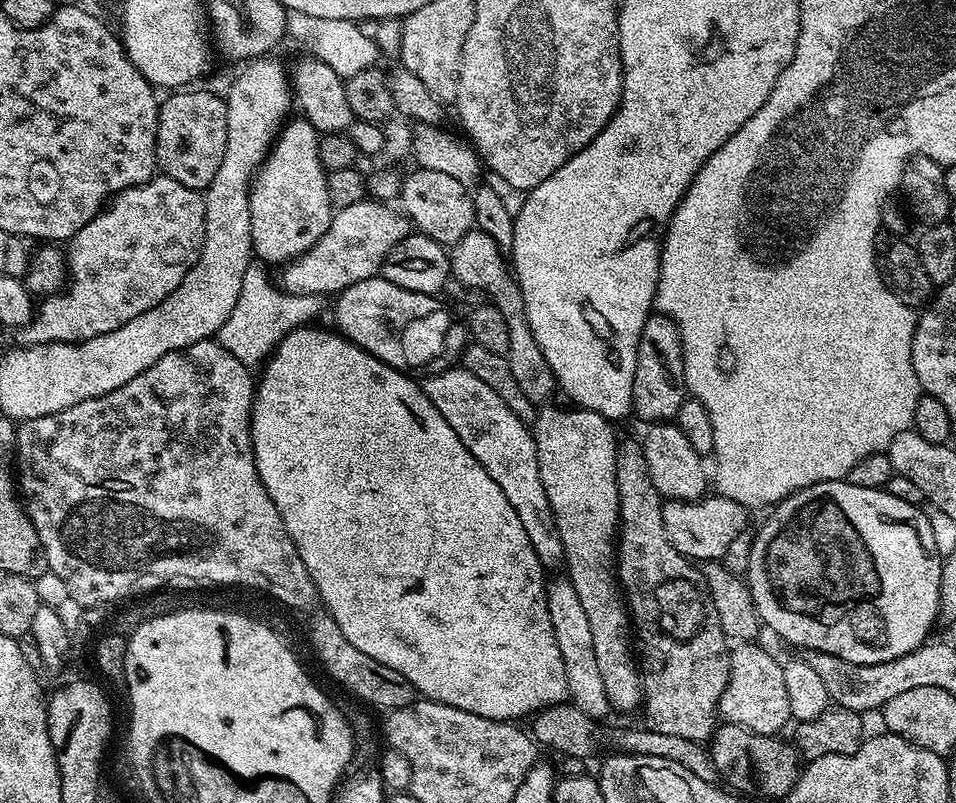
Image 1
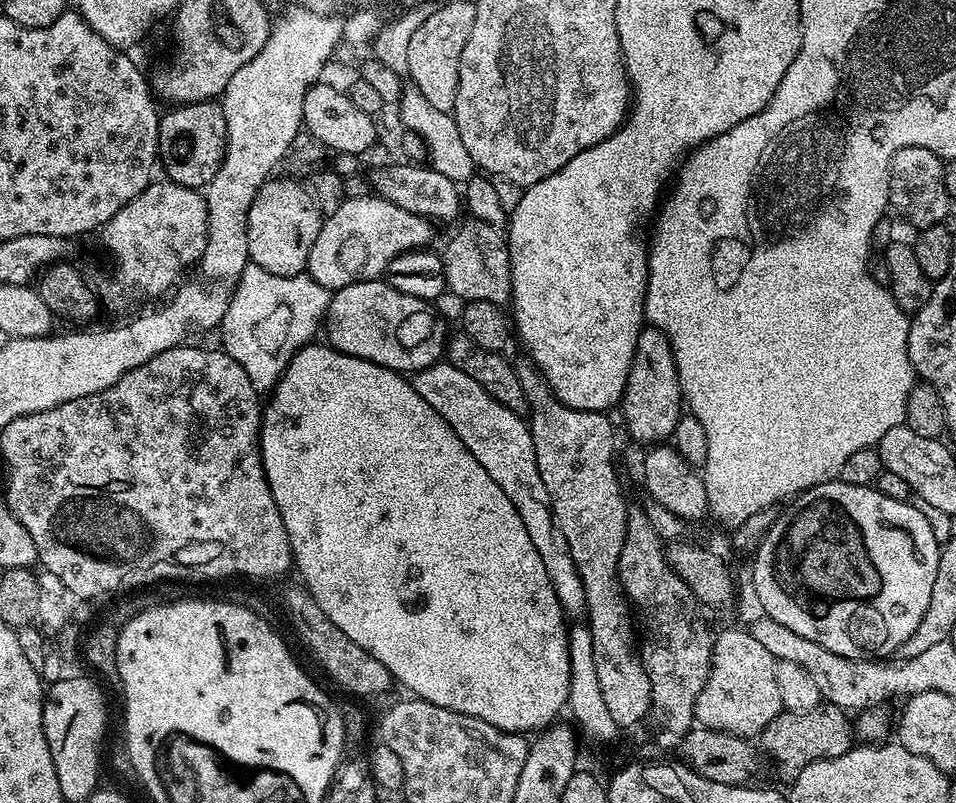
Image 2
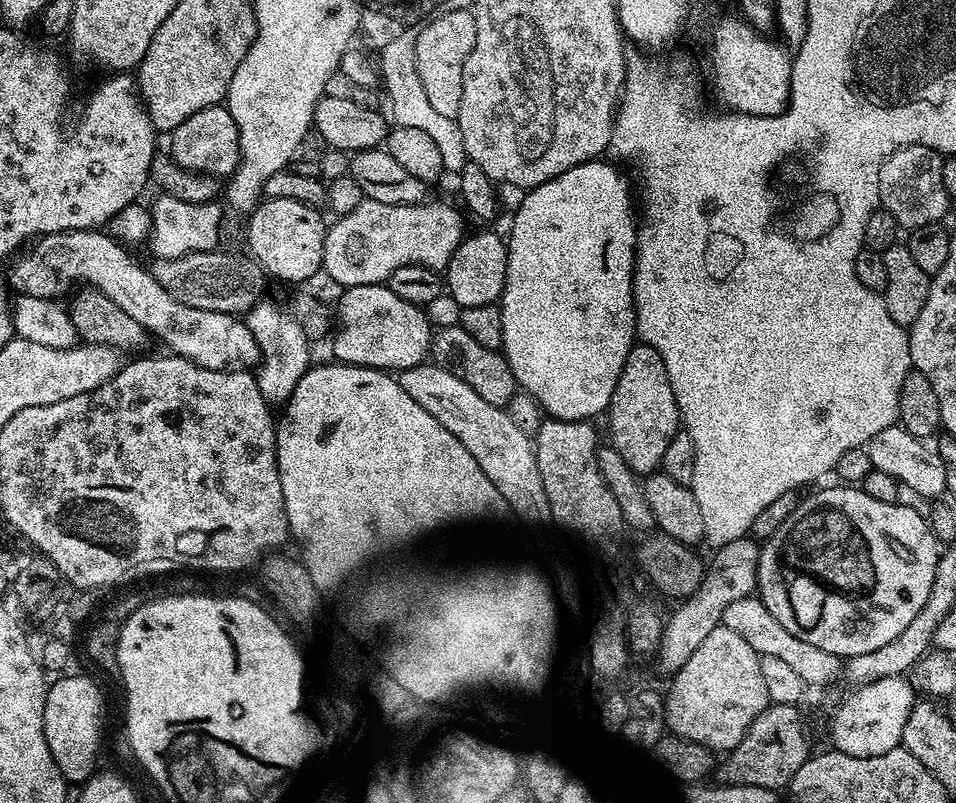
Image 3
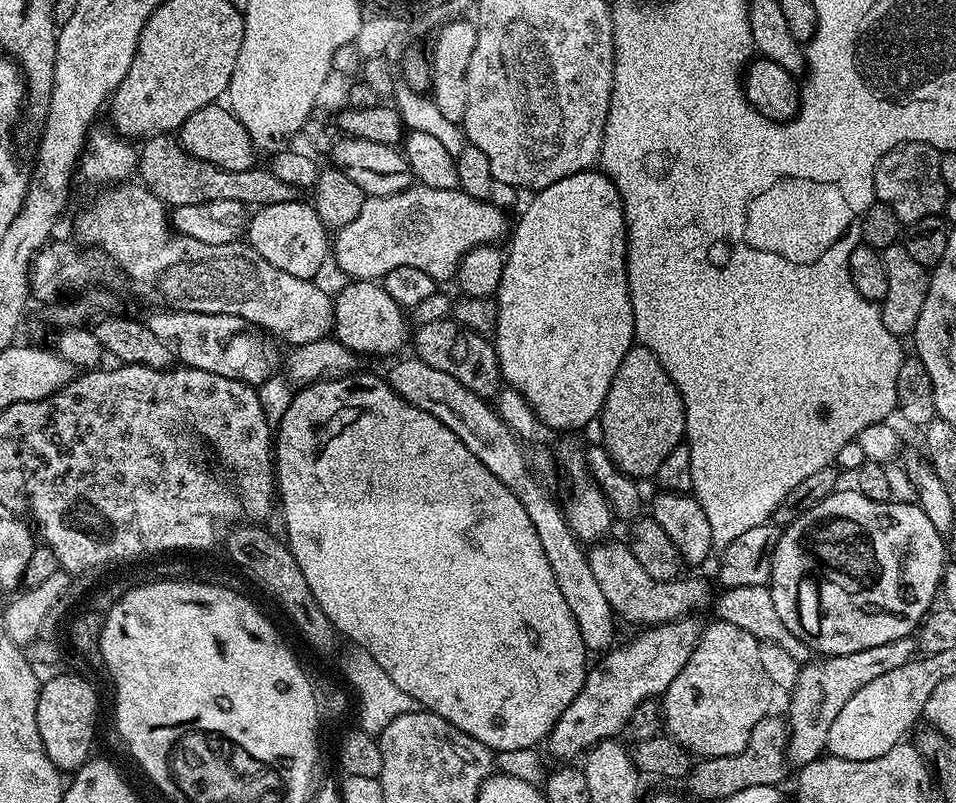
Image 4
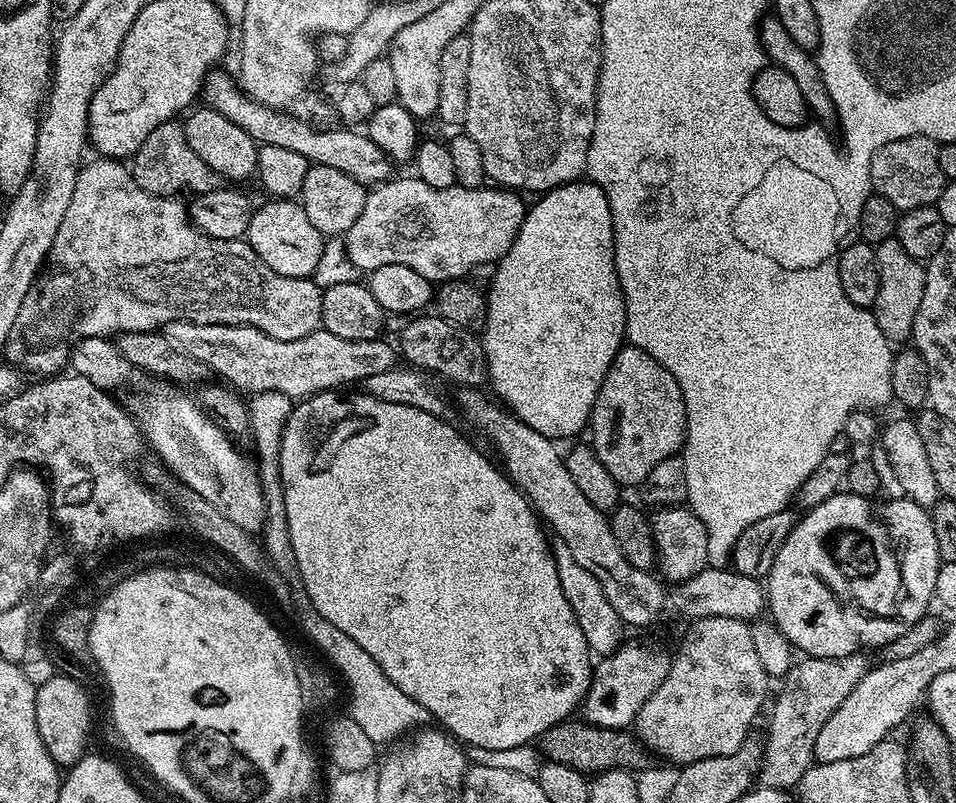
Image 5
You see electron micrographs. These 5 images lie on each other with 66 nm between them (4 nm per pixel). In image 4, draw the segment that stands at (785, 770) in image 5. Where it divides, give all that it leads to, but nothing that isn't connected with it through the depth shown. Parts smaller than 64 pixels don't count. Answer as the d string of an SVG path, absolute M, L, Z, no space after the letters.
M903 636L894 642L882 642L882 646L870 646L870 650L858 650L858 654L842 654L818 658L817 661L808 662L801 667L796 684L790 690L792 696L788 700L788 762L792 766L803 766L819 760L825 755L828 739L830 738L830 725L842 706L866 686L878 674L886 674L897 666L913 659L917 655L918 644L912 636Z

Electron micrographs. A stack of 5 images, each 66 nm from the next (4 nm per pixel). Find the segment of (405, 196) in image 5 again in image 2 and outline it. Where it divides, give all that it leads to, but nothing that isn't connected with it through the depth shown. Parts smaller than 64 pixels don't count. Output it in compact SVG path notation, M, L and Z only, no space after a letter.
M380 195L349 196L340 203L338 210L334 210L334 214L323 217L318 238L310 250L307 275L314 277L322 286L333 290L350 286L354 282L383 277L396 256L427 249L431 245L428 243L432 240L432 228L433 221L418 214L410 214L410 210L402 210L402 206L394 206L394 202L384 200Z

